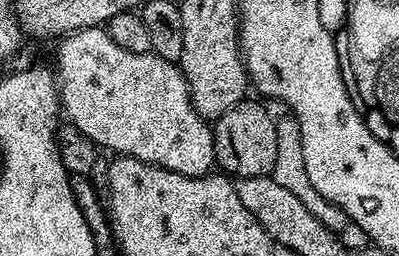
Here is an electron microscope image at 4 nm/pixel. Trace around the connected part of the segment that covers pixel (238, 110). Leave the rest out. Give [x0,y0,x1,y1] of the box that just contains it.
[212,101,278,179]

